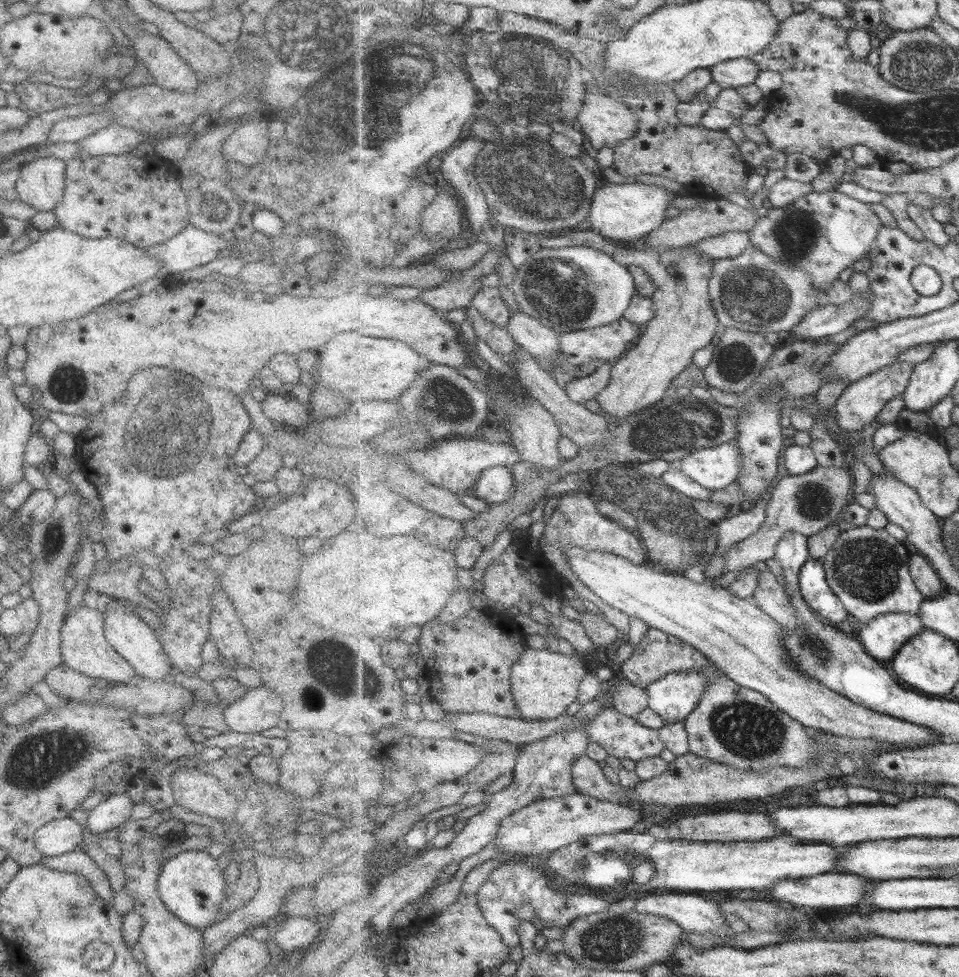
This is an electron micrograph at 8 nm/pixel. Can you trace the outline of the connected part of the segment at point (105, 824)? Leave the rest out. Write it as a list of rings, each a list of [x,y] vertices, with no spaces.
[[[116,794],[100,802],[88,815],[88,828],[86,830],[101,835],[106,830],[122,826],[130,821],[134,804],[127,795]]]

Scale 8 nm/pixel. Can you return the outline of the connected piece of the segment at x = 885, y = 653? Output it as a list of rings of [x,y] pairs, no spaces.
[[[910,613],[882,614],[863,626],[859,639],[870,655],[886,662],[894,662],[896,656],[927,626],[922,617]]]

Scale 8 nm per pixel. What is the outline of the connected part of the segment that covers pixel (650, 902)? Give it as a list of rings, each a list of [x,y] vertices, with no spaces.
[[[664,894],[664,896],[648,896],[648,898],[641,898],[636,902],[636,910],[640,911],[641,913],[646,913],[646,914],[658,914],[660,916],[666,916],[666,918],[672,918],[674,919],[674,922],[678,922],[680,925],[682,925],[684,927],[684,930],[686,930],[688,933],[692,932],[692,934],[694,933],[698,933],[698,932],[711,932],[712,934],[715,934],[718,936],[718,938],[722,938],[721,942],[723,942],[725,939],[727,940],[727,936],[729,937],[734,937],[735,934],[733,934],[733,936],[730,936],[730,932],[732,932],[732,925],[730,925],[730,923],[728,923],[728,921],[726,921],[726,917],[724,917],[724,913],[722,913],[722,909],[720,909],[720,902],[712,902],[712,900],[706,900],[706,898],[702,898],[702,896],[694,896],[694,894]]]

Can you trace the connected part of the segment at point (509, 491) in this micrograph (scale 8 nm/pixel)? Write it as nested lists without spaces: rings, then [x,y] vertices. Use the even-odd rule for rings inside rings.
[[[498,466],[485,470],[478,481],[475,494],[490,505],[504,503],[516,495],[516,477],[512,466]]]

